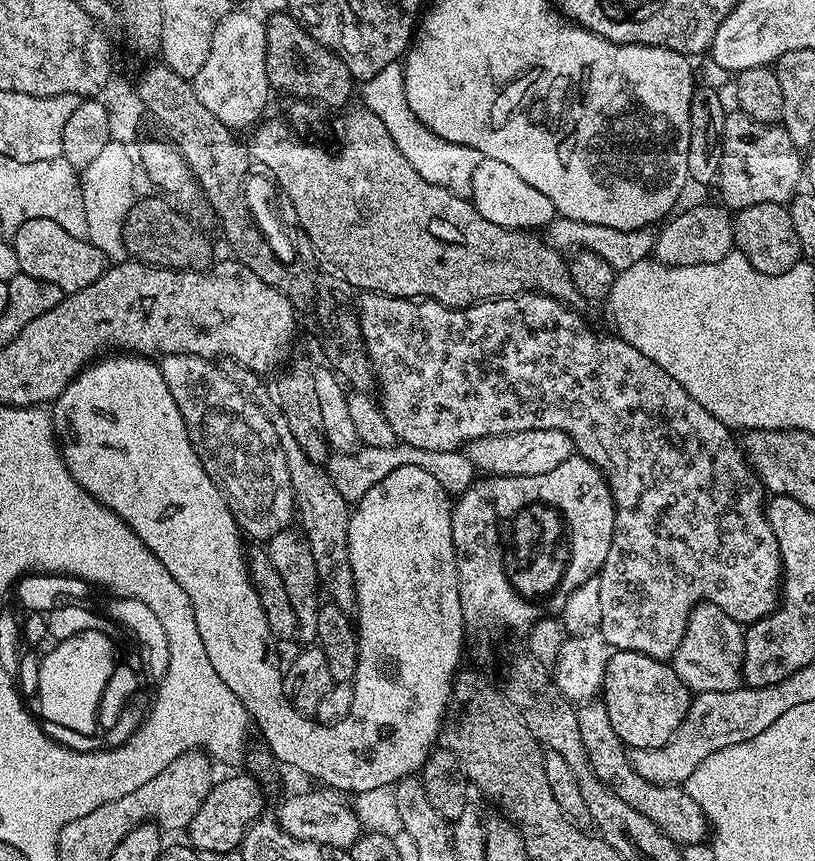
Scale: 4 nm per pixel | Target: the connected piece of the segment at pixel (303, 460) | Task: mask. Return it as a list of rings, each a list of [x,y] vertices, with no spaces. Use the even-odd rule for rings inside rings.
[[[269,411],[268,421],[274,426],[274,434],[278,434],[278,442],[286,454],[294,512],[298,517],[299,529],[308,540],[310,554],[314,554],[314,566],[318,566],[318,578],[323,591],[327,599],[341,610],[349,614],[355,613],[356,587],[352,569],[352,513],[349,501],[338,494],[327,471],[321,465],[310,462],[306,454],[302,454],[302,446],[298,446],[297,439],[290,432],[290,426],[280,411]]]

